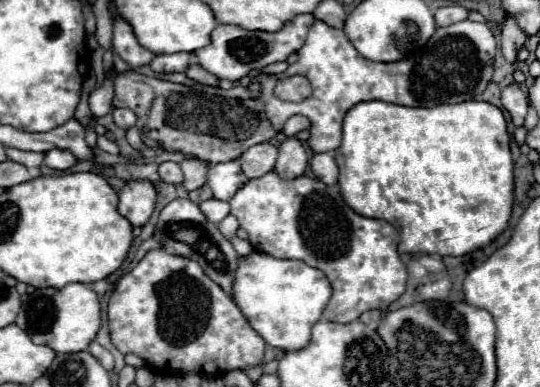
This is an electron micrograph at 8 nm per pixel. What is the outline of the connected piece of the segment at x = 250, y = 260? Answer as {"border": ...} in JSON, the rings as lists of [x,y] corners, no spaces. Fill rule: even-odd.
{"border":[[[252,251],[240,261],[234,281],[234,301],[252,329],[260,333],[268,345],[284,351],[306,347],[310,329],[320,321],[330,293],[330,281],[320,269],[306,265],[304,261],[276,259],[258,251]]]}

